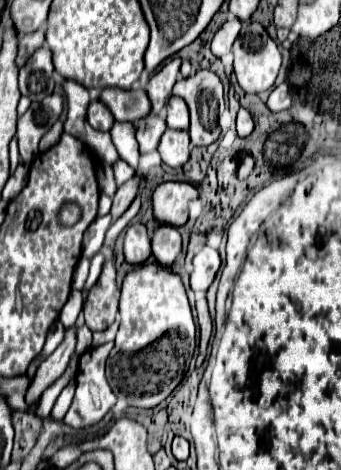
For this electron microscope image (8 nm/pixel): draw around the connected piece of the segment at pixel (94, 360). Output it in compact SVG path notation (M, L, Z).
M104 343L100 347L88 349L80 357L80 367L78 367L78 375L76 375L76 395L74 395L74 401L72 401L66 417L64 417L64 423L70 425L72 429L84 429L84 427L96 425L116 405L116 395L112 393L112 389L106 381L106 375L104 375L106 361L108 361L112 347L114 347L114 343Z

